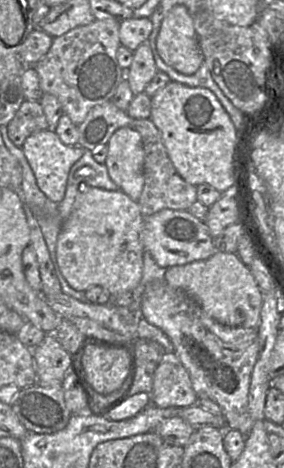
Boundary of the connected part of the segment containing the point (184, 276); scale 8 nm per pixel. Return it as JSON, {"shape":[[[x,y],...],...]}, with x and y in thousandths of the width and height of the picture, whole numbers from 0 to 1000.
{"shape":[[[768,536],[743,549],[585,573],[581,600],[665,630],[764,688],[852,701],[905,701],[926,628],[880,575],[827,541]]]}

